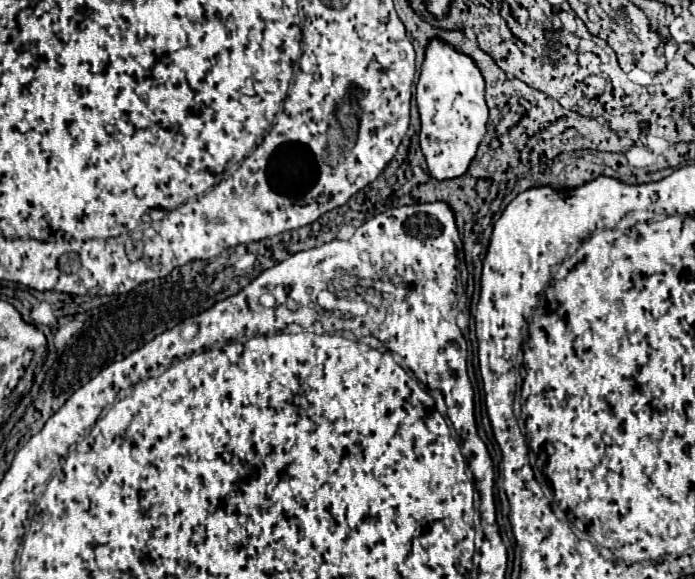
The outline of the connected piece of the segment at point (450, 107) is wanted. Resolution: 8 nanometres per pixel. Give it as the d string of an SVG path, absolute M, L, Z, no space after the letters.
M432 40L426 48L422 74L416 84L416 102L422 120L420 148L432 178L450 180L466 174L478 144L486 134L488 106L484 102L484 78L466 54L456 52L442 40Z

